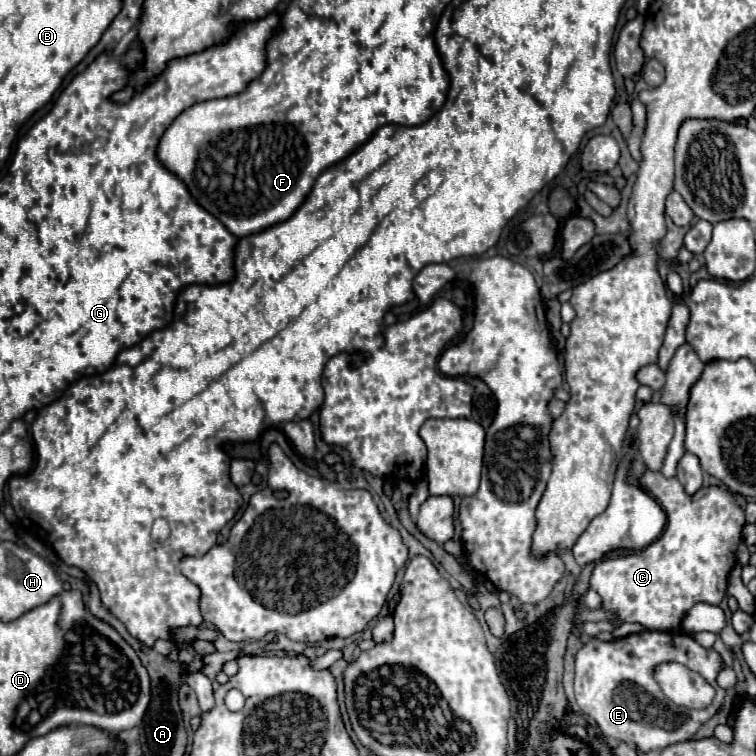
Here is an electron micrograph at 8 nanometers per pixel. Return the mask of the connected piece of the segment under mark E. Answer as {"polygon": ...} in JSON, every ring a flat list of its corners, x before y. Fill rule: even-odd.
{"polygon":[[638,632,614,638,612,642,600,642,592,638,576,652,574,694,580,710,596,720,604,736,634,744,640,752,650,752,690,740,698,728,716,714,726,696,726,690,716,682,716,676,722,668,722,656,716,650,702,648,692,634,686,632],[672,660,696,670,708,684,714,686,716,696,708,708,682,708,662,694,660,686,654,682,654,666]]}

